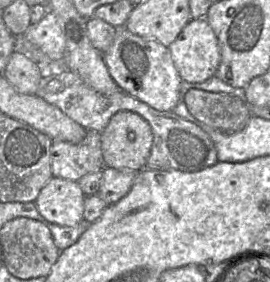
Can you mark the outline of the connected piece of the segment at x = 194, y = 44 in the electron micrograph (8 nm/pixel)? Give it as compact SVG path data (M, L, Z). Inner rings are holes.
M205 18L191 19L168 49L181 79L188 83L214 77L221 61L217 37Z

